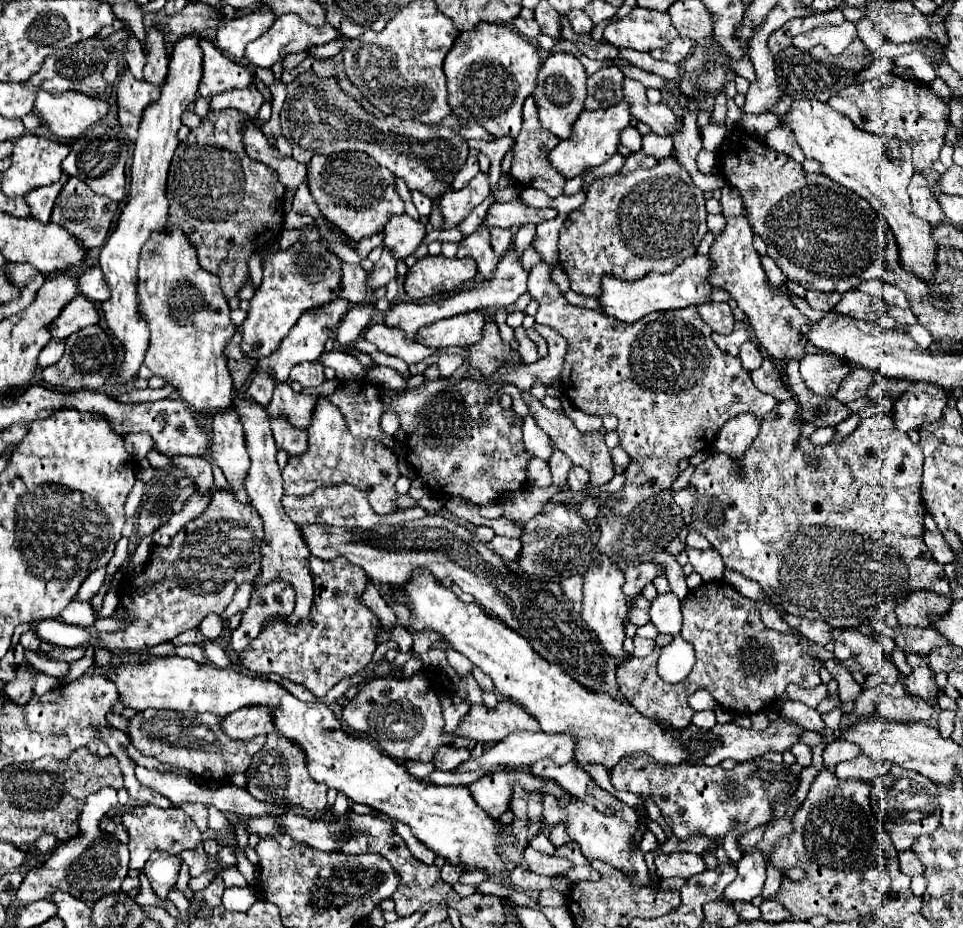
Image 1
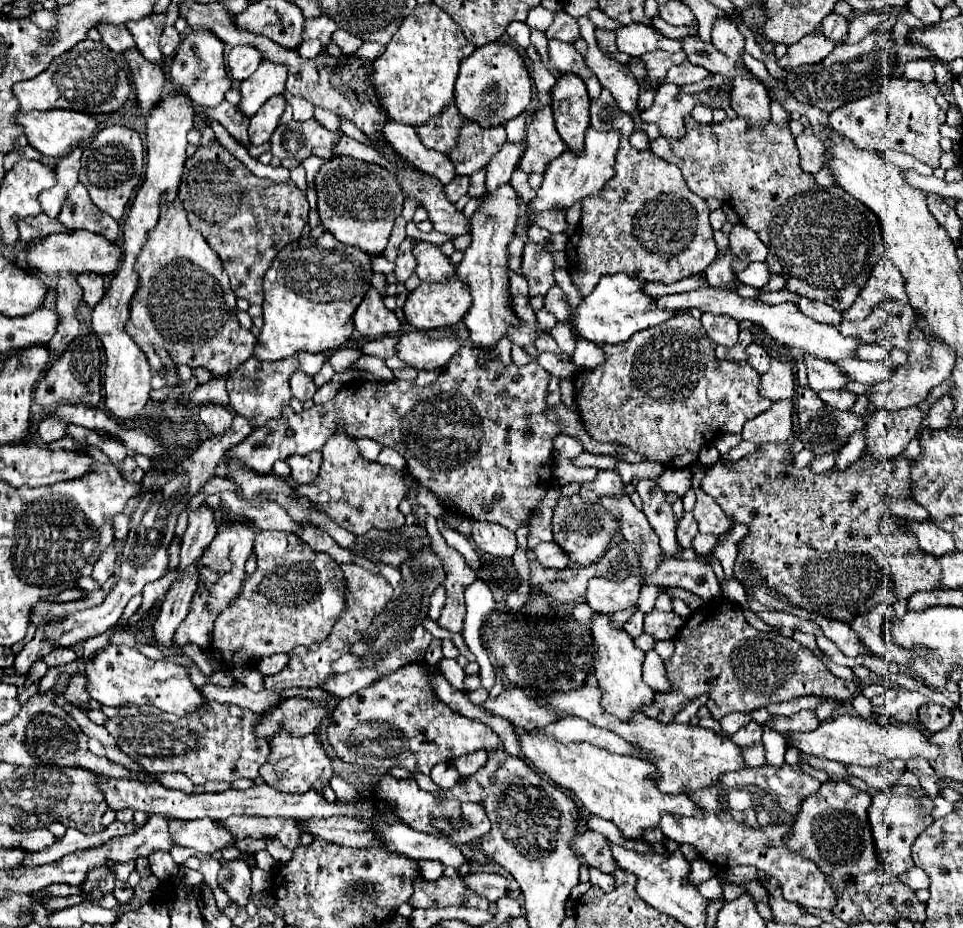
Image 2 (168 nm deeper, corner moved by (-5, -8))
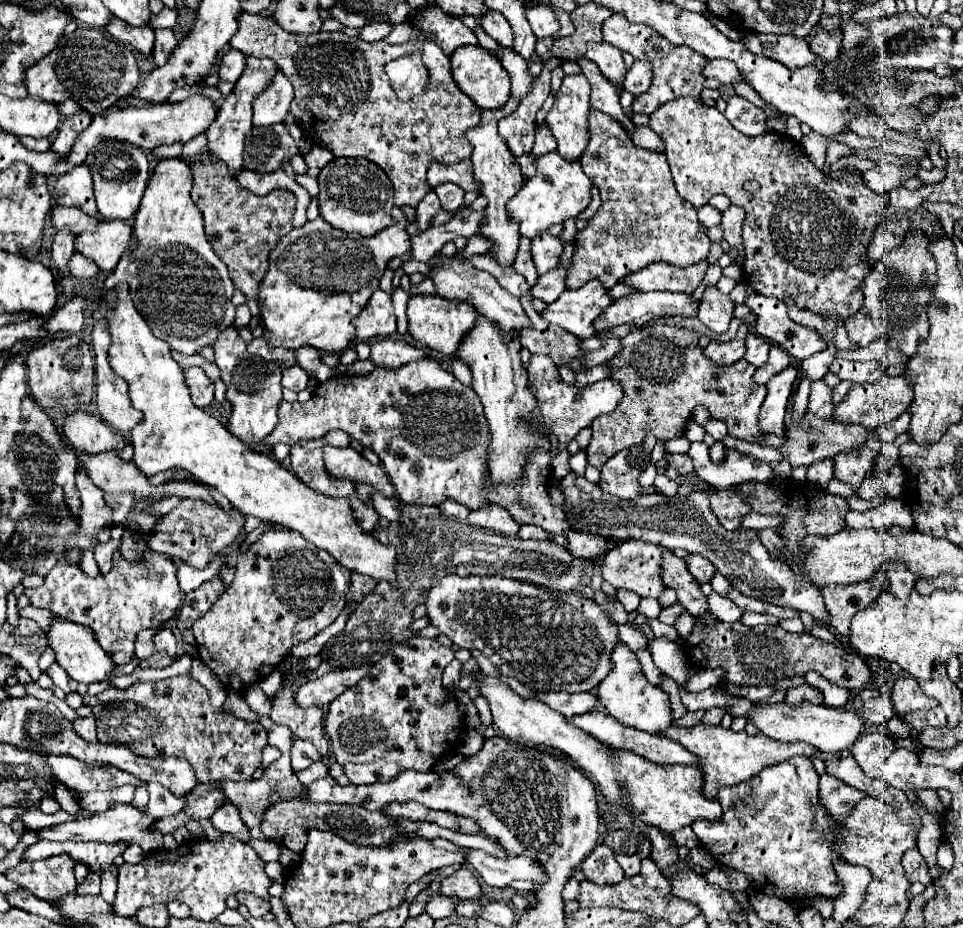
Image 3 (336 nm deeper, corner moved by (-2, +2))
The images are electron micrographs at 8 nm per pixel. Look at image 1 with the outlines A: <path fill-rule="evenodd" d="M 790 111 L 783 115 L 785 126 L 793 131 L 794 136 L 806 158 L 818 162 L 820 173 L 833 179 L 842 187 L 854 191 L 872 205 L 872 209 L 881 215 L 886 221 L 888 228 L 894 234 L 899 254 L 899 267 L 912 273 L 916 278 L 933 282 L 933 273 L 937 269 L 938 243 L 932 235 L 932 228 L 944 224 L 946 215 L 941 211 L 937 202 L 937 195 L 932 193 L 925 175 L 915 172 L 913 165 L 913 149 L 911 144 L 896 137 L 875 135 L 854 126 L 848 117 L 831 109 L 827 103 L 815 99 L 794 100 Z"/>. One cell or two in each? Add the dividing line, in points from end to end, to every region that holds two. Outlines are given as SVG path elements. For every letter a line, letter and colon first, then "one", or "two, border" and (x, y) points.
A: two, border (914, 171), (906, 188), (911, 209), (933, 226)

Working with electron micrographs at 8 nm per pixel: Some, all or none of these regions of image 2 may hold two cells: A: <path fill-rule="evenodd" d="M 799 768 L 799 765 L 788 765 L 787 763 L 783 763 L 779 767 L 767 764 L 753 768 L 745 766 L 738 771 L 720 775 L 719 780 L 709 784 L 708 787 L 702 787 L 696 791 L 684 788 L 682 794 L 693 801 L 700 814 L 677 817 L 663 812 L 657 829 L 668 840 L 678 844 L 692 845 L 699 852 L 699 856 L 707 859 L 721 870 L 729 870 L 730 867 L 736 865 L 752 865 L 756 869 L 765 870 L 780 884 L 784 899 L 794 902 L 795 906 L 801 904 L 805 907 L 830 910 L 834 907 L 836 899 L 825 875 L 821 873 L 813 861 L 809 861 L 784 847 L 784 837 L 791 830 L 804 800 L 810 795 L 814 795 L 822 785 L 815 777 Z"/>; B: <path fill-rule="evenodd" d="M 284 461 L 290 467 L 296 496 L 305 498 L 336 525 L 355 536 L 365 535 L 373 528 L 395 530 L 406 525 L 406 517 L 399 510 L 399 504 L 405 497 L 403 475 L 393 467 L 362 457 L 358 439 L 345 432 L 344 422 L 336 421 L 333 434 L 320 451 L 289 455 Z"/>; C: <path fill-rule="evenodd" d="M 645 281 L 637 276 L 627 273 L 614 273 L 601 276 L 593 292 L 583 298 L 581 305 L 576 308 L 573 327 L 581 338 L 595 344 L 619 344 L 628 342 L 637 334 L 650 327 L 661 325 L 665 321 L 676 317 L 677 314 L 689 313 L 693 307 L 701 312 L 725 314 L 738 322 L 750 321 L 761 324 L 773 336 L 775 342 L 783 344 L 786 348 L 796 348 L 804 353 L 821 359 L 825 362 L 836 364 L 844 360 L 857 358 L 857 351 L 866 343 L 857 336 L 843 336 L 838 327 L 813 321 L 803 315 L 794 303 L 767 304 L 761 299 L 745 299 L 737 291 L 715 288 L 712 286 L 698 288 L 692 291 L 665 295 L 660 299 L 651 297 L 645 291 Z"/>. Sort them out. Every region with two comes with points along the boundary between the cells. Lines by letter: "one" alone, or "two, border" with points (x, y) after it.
A: one
B: two, border (320, 451), (321, 461), (316, 477), (311, 482), (293, 484)
C: two, border (659, 299), (658, 303), (662, 307), (676, 309), (679, 312)

